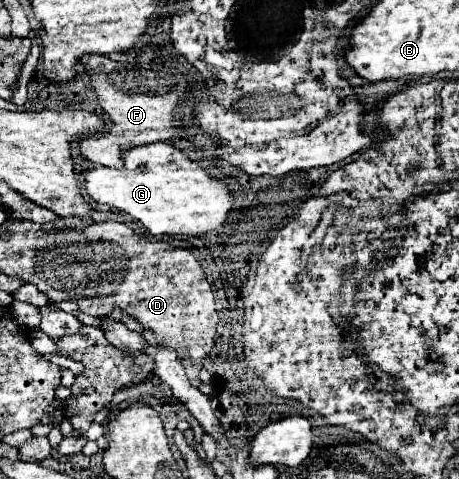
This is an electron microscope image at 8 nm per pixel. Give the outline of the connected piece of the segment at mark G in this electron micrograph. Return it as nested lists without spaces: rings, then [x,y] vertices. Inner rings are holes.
[[[148,143],[122,153],[124,167],[90,167],[84,175],[86,193],[102,205],[130,213],[150,235],[202,235],[224,225],[234,195],[224,181],[208,177],[200,163],[190,161],[170,143]]]

